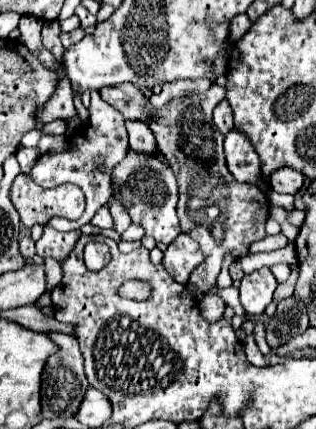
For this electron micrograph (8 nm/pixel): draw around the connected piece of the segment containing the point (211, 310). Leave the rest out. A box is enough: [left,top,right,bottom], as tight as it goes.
[199,294,225,320]

